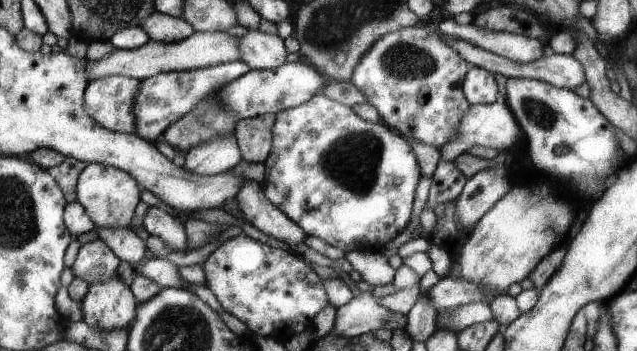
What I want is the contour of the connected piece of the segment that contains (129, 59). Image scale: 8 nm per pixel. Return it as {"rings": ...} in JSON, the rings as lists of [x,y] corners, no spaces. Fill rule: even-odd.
{"rings":[[[197,31],[186,40],[180,42],[167,43],[151,40],[145,46],[137,49],[115,48],[113,54],[109,54],[103,60],[87,59],[87,72],[89,72],[91,80],[97,80],[110,75],[122,75],[137,78],[138,80],[147,80],[151,76],[162,73],[196,70],[213,66],[213,64],[219,64],[219,62],[231,62],[231,60],[238,59],[236,37],[225,34],[225,31]]]}

